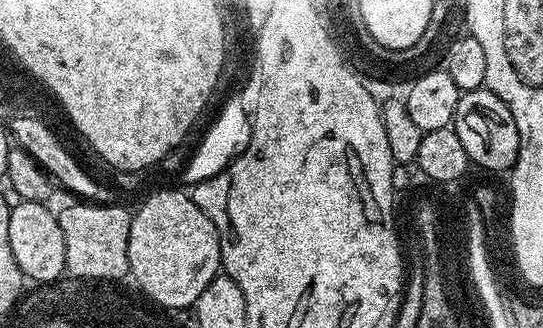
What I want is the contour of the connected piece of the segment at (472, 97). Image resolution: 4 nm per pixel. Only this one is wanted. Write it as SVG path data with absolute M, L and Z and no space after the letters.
M487 88L463 91L458 100L454 129L458 132L458 140L462 140L462 148L466 148L469 163L476 165L477 162L484 170L504 171L516 165L520 151L518 128L514 116L510 116L510 108L498 100L494 91Z

